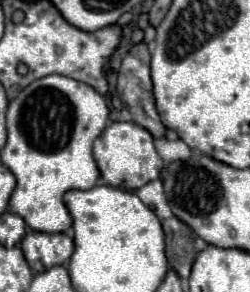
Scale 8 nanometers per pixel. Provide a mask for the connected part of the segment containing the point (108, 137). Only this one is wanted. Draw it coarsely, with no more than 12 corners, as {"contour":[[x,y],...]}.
{"contour":[[114,121],[94,141],[106,185],[128,191],[160,179],[152,135]]}

